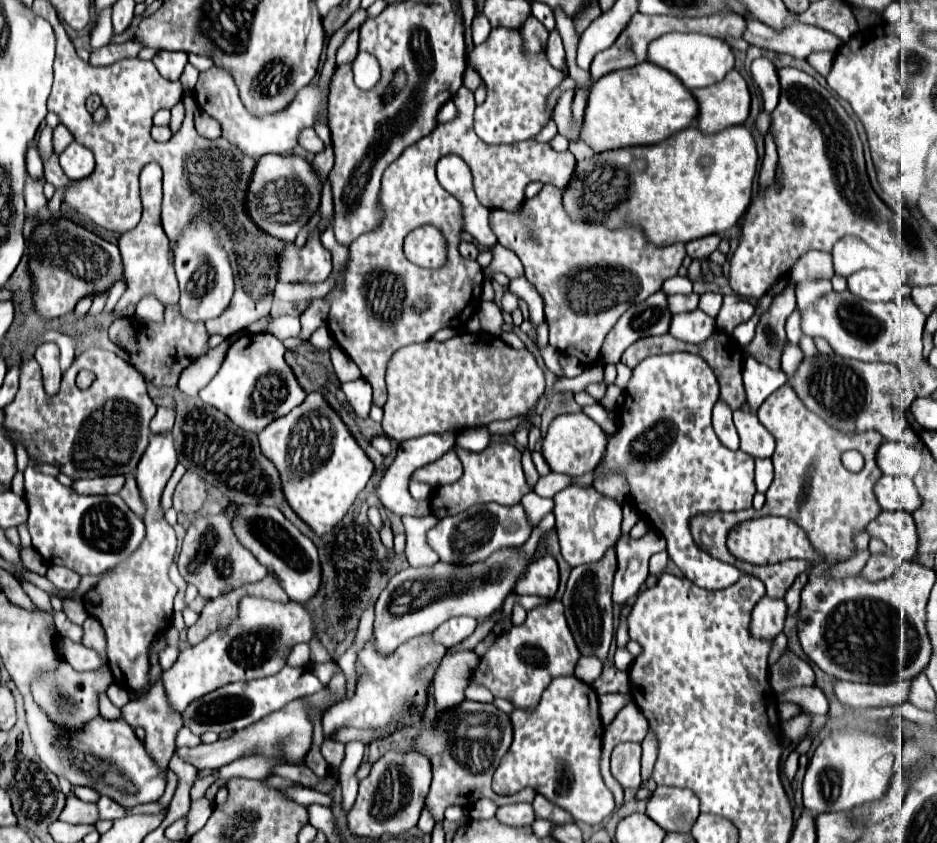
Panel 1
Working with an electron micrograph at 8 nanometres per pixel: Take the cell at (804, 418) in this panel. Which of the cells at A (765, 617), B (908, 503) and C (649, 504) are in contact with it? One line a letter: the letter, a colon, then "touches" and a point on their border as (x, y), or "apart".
A: touches (773, 598)
B: touches (873, 493)
C: touches (707, 551)

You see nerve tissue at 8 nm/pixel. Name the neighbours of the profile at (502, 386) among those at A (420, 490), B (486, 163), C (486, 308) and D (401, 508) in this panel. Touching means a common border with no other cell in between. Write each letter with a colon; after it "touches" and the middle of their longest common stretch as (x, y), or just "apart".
A: apart
B: touches (388, 364)
C: touches (490, 333)
D: touches (428, 434)

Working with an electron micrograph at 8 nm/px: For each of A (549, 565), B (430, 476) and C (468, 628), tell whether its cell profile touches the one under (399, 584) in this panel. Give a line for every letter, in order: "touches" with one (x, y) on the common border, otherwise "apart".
A: touches (524, 574)
B: apart
C: touches (454, 616)

